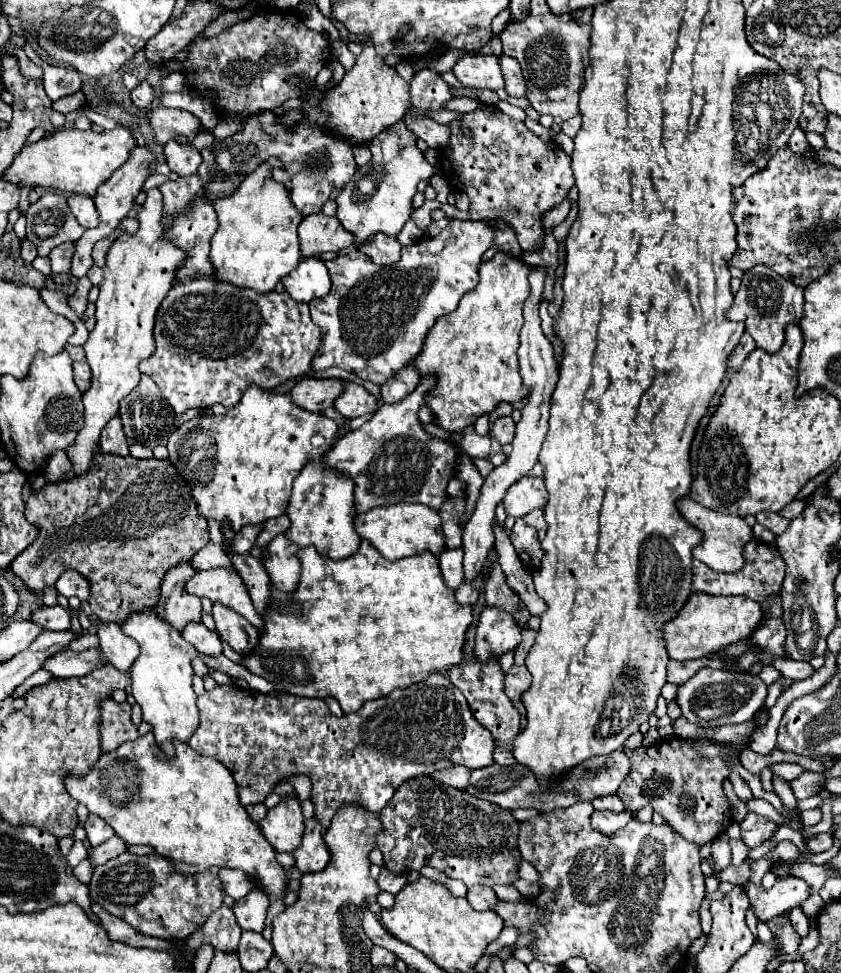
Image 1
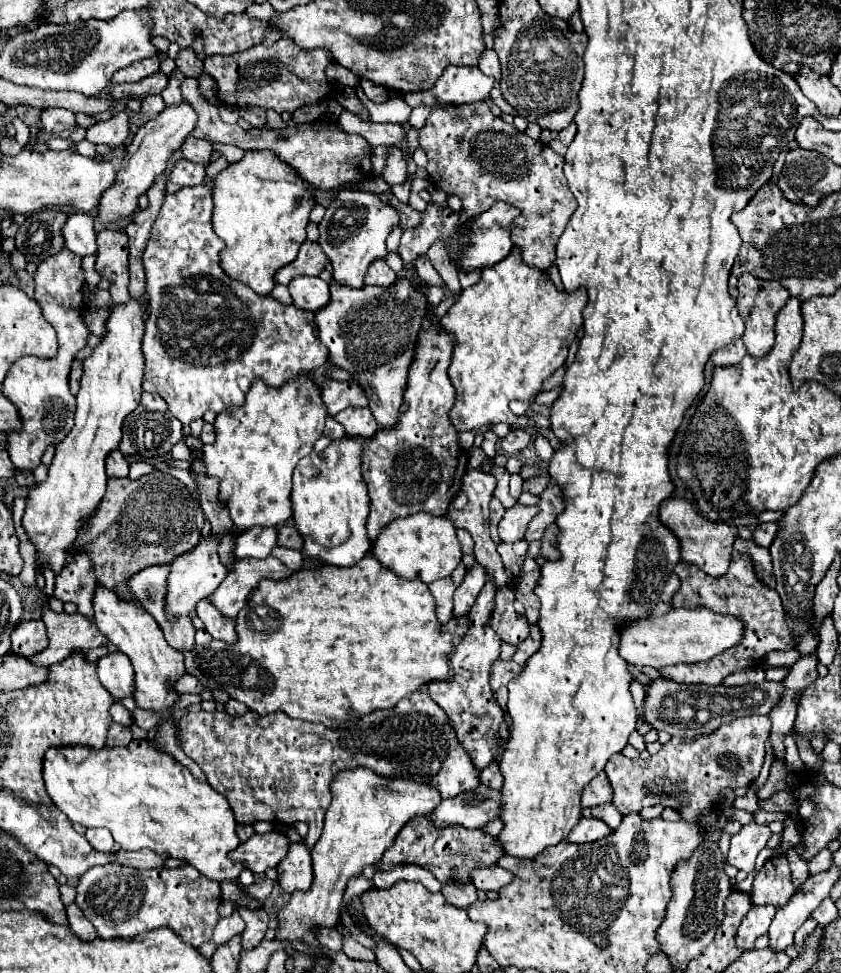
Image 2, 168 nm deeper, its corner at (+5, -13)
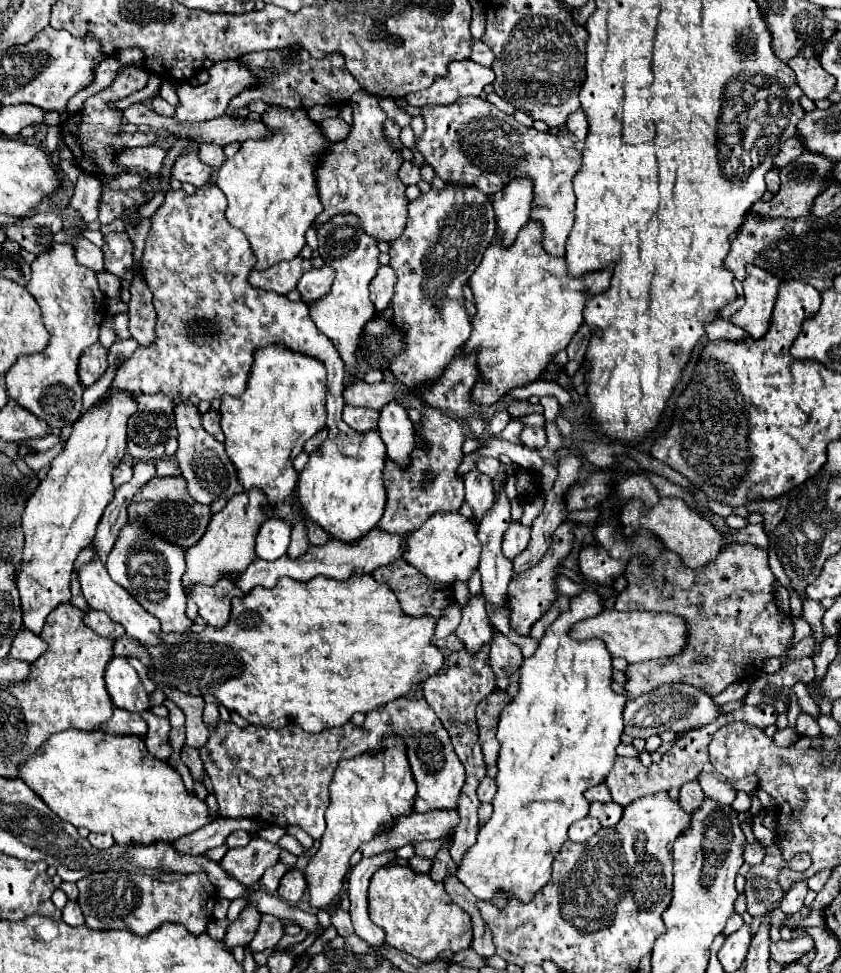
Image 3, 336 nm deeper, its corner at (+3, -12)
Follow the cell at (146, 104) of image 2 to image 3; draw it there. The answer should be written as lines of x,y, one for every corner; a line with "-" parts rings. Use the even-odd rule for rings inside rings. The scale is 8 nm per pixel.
154,96
152,98
152,108
154,108
154,112
156,114
160,114
160,116
174,116
174,106
170,106
164,98
160,98
160,96

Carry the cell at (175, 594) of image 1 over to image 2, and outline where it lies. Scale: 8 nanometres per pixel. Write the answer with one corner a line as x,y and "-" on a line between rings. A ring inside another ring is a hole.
208,535
202,537
200,543
190,549
188,553
178,555
178,559
174,559
174,563
170,565
170,579
168,579
168,597
166,597
166,613
170,617
176,615
190,615
190,611
194,611
196,603
208,595
212,595
216,591
216,587
224,581
224,577
228,575
228,567
220,561
218,555
218,541

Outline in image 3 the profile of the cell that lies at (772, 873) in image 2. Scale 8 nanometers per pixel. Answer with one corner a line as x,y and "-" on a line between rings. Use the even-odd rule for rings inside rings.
776,844
766,846
766,856
758,866
752,866
746,874
746,902
750,916
766,916
772,906
780,904
784,890
778,886
778,874
786,866
780,848

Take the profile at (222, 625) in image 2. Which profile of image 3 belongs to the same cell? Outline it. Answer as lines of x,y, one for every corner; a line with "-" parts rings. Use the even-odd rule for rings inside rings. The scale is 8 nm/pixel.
226,576
214,586
194,586
190,598
196,602
198,614
208,626
222,628
228,624
234,594
242,594
242,590
234,586
234,576

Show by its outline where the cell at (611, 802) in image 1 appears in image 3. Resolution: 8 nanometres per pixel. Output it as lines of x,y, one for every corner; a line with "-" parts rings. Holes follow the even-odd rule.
592,802
590,804
590,816
598,818
602,822
602,826
616,826
616,822
620,822
622,818
622,806
616,802

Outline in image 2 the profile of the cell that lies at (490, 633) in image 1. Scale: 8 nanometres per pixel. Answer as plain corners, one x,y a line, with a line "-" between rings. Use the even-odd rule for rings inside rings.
514,585
502,587
496,595
496,611
490,623
502,641
518,645
530,635
530,623
524,615
514,611
514,601
516,601
516,587

